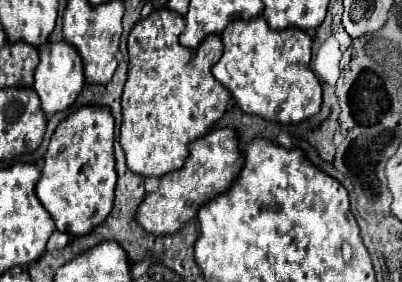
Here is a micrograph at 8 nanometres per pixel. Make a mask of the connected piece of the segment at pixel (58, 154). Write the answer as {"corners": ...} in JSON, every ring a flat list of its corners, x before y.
{"corners":[[82,107,56,127,44,157,36,195,52,215,58,231,68,235,86,235,104,223,112,211,116,179,114,117,108,107]]}

